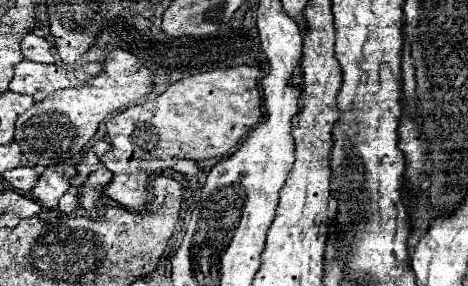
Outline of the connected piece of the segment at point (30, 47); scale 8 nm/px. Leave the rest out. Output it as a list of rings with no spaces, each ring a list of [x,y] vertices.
[[[26,34],[26,38],[22,40],[22,54],[26,60],[32,60],[32,62],[42,62],[42,64],[56,62],[52,44],[46,38],[40,38],[36,34]]]

